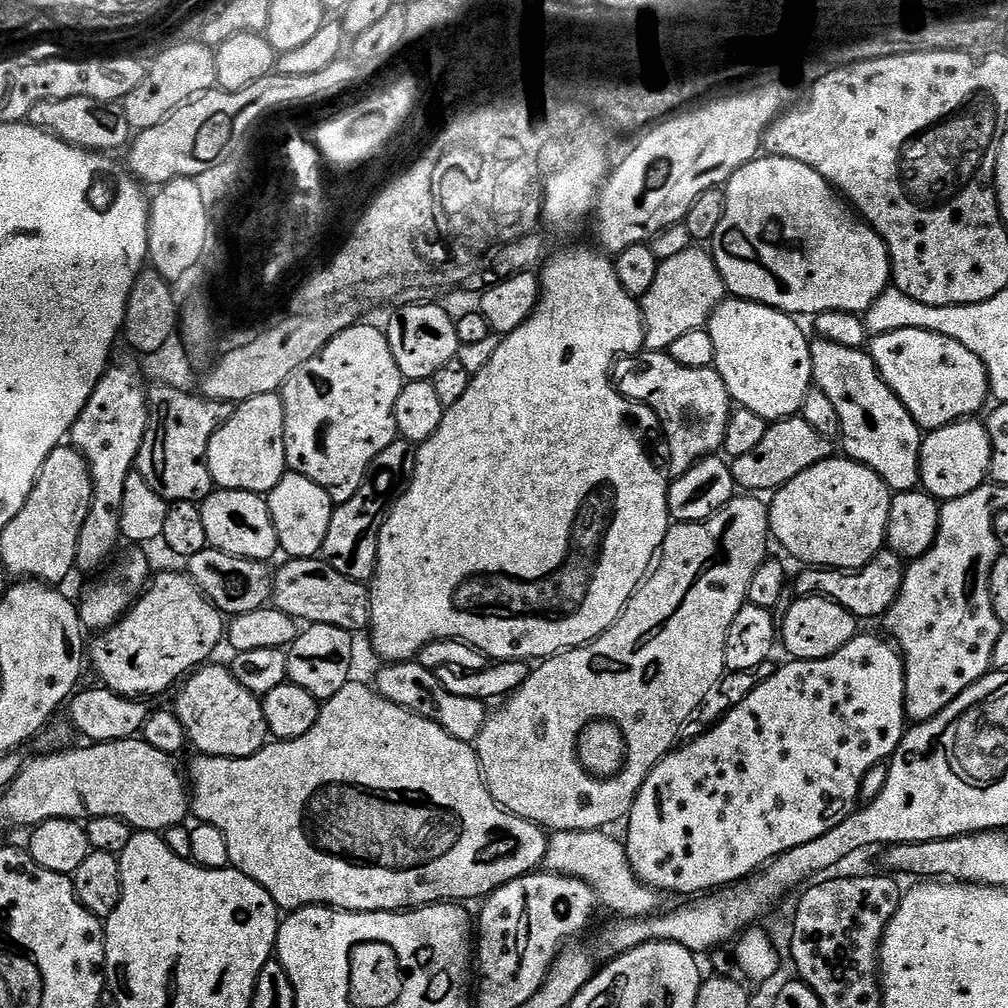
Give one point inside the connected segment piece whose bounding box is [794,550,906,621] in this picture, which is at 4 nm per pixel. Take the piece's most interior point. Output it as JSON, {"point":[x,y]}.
{"point":[869,591]}

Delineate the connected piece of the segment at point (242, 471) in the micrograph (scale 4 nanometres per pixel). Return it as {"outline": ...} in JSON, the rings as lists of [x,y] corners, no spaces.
{"outline":[[[280,392],[258,394],[258,398],[235,405],[228,421],[210,438],[208,469],[217,489],[267,494],[278,486],[287,468],[284,398]]]}

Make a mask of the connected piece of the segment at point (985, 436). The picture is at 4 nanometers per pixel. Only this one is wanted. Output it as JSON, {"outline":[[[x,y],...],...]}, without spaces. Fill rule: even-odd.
{"outline":[[[969,418],[931,429],[920,445],[920,483],[923,491],[938,502],[962,498],[986,483],[990,476],[992,442],[987,423]]]}

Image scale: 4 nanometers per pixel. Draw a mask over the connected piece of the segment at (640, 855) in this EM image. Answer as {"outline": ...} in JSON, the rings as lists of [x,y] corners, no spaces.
{"outline":[[[857,634],[853,640],[846,642],[846,646],[842,646],[842,650],[838,650],[838,654],[830,654],[830,658],[789,659],[788,664],[781,663],[773,676],[766,678],[766,682],[756,687],[741,704],[731,708],[722,720],[716,721],[703,734],[684,742],[688,744],[681,743],[656,763],[634,798],[634,806],[626,817],[628,837],[623,837],[622,840],[630,866],[643,884],[649,884],[660,894],[677,892],[680,896],[696,896],[699,892],[708,894],[713,890],[724,890],[729,886],[739,885],[782,854],[794,850],[794,846],[806,846],[806,842],[822,838],[822,834],[834,830],[838,822],[857,811],[860,787],[864,785],[868,772],[879,764],[891,761],[906,731],[904,657],[900,655],[899,647],[891,639],[880,636]]]}

